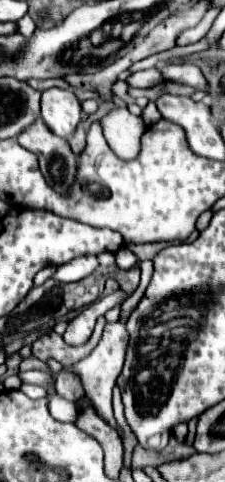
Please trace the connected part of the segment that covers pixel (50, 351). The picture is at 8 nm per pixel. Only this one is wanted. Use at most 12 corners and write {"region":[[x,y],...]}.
{"region":[[105,317],[97,319],[85,347],[71,347],[49,331],[33,343],[41,361],[55,359],[63,367],[87,357],[99,343]]}

